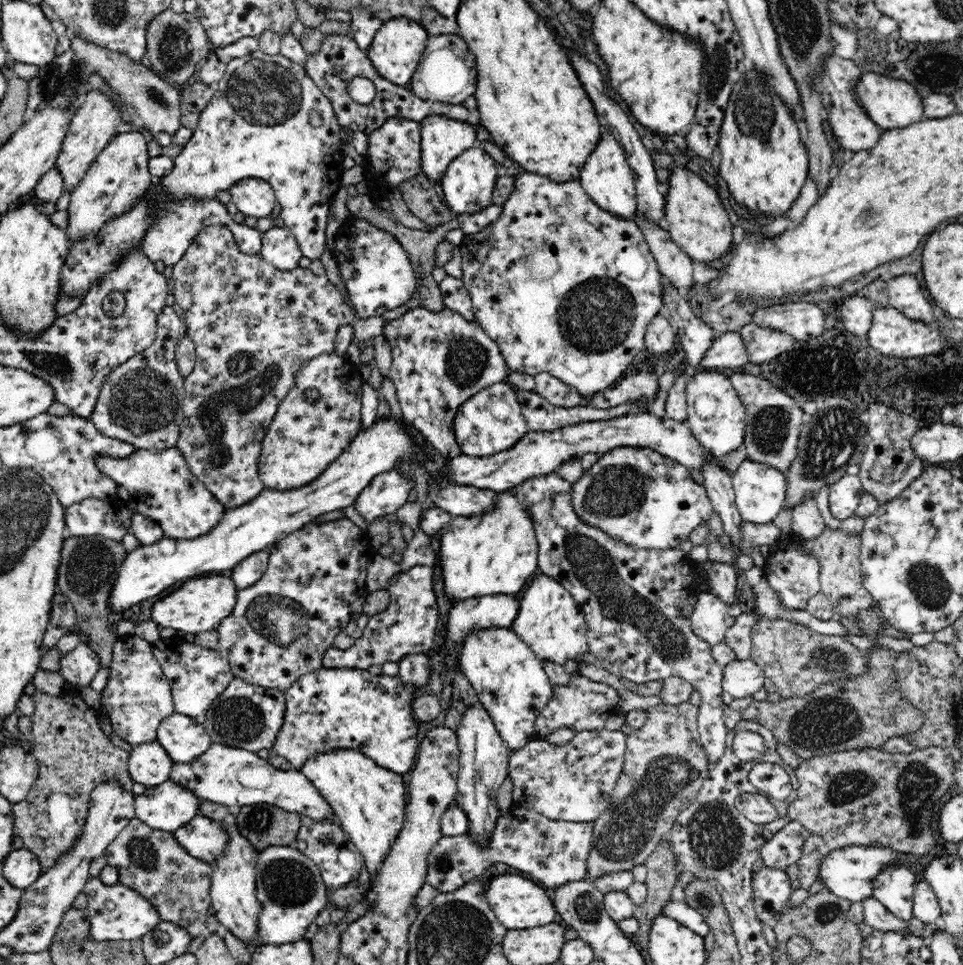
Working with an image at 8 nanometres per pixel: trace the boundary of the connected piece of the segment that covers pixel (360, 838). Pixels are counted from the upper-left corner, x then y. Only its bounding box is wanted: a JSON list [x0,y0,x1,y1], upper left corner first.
[301,749,409,883]

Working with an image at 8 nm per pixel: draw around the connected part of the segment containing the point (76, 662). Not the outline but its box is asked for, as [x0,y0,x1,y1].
[58,642,99,689]

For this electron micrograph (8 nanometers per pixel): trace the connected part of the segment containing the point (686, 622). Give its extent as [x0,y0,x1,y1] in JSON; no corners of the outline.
[510,473,728,769]

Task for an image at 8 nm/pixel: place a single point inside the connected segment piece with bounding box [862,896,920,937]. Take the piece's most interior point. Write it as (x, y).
(875, 914)

